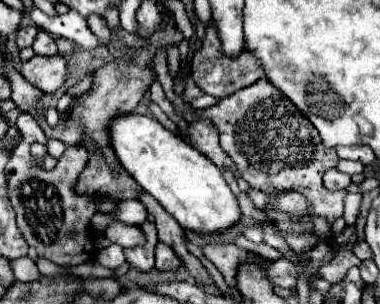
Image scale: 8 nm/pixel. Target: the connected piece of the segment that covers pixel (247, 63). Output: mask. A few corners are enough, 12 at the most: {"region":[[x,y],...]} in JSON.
{"region":[[214,25],[192,59],[192,79],[216,99],[256,83],[262,67],[246,49],[228,59]]}

